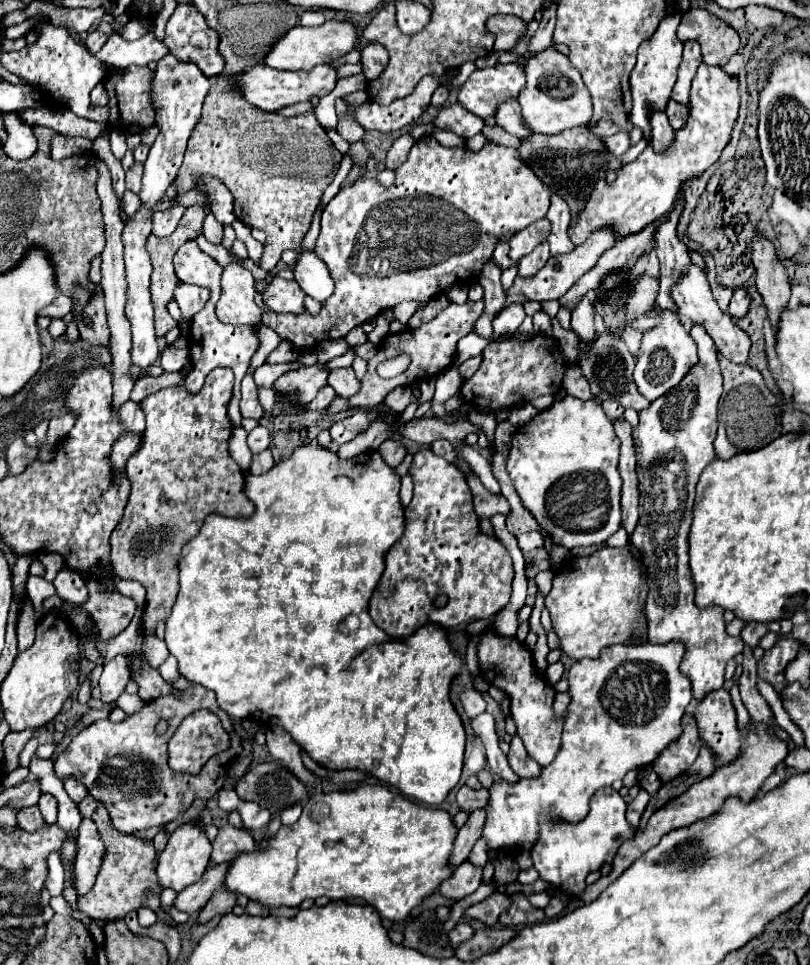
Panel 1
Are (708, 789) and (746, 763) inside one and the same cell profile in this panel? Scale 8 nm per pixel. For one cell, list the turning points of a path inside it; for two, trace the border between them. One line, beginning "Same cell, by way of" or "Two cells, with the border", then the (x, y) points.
Same cell, by way of (724, 771)

